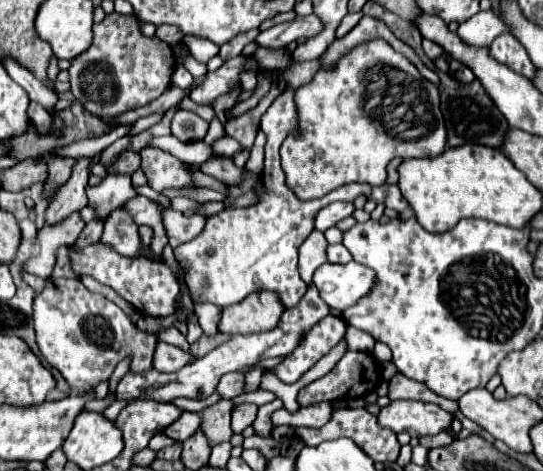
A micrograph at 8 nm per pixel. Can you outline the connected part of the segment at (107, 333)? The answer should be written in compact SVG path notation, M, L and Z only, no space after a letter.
M48 278L44 290L34 298L34 328L40 352L62 372L68 384L86 392L98 382L108 380L116 364L132 356L132 372L152 368L152 354L156 336L140 332L136 324L102 294L90 294L80 278Z

